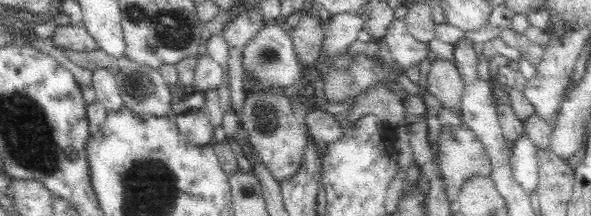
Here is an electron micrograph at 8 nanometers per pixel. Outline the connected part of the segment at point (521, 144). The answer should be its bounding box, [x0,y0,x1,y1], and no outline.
[510,135,538,198]

